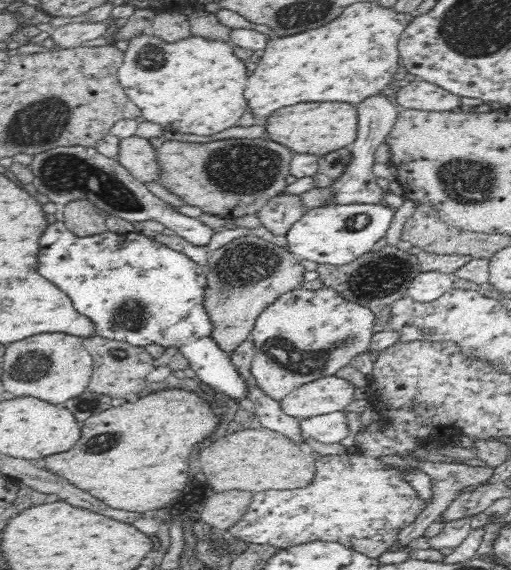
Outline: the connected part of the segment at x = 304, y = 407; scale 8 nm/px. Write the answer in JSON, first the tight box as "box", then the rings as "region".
{"box":[280,375,354,419],"region":[[[336,375],[322,376],[293,390],[280,401],[285,414],[298,419],[345,411],[353,401],[354,386]]]}

